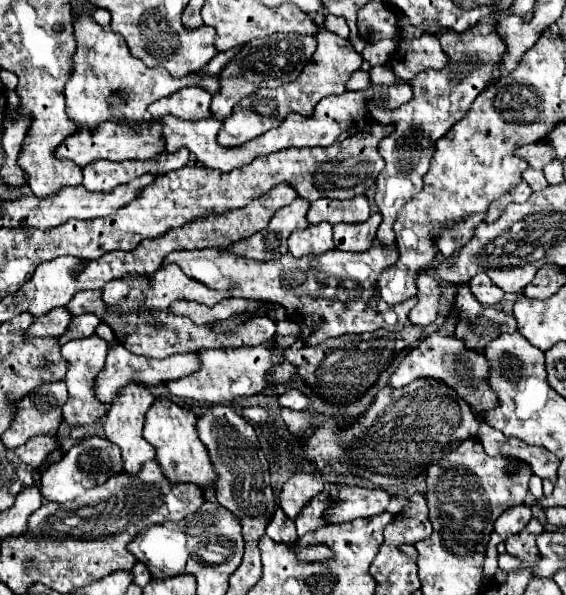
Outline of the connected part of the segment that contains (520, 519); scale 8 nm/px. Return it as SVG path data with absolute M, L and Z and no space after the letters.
M517 505L513 509L507 509L497 521L495 521L495 529L491 533L491 539L489 539L489 553L497 553L495 551L495 545L503 543L509 535L515 535L519 533L521 529L525 529L525 525L529 523L531 519L531 509L527 505Z

